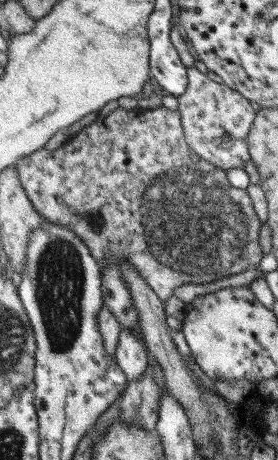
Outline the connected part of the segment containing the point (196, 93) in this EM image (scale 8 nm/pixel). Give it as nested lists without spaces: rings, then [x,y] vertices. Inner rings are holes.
[[[188,67],[187,89],[180,95],[179,108],[182,115],[182,127],[188,147],[200,159],[214,164],[216,167],[228,170],[242,168],[249,159],[246,137],[255,118],[255,112],[250,103],[238,92],[210,81],[207,75],[200,73],[195,67]]]

